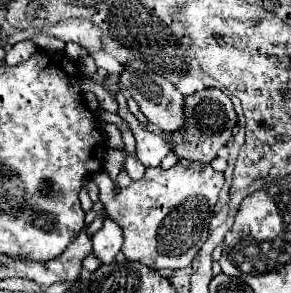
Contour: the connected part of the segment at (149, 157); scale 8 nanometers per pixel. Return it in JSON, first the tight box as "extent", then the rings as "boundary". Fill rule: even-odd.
{"extent":[115,88,171,168],"boundary":[[[119,88],[115,92],[115,98],[119,102],[119,116],[129,124],[131,132],[135,134],[135,140],[137,140],[137,158],[149,168],[149,166],[159,166],[159,162],[171,152],[165,136],[157,134],[157,132],[151,132],[147,128],[143,128],[135,116],[129,112],[127,108],[127,98],[123,94],[123,90]]]}

